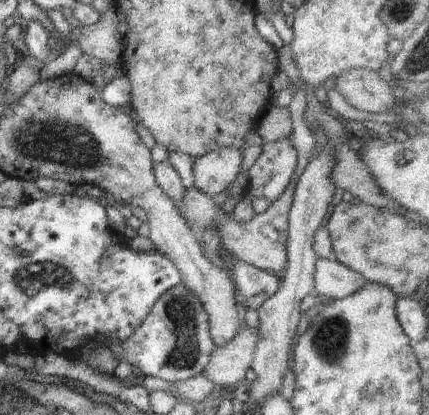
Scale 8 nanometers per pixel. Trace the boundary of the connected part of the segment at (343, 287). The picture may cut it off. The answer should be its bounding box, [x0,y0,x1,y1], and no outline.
[314,257,367,300]

